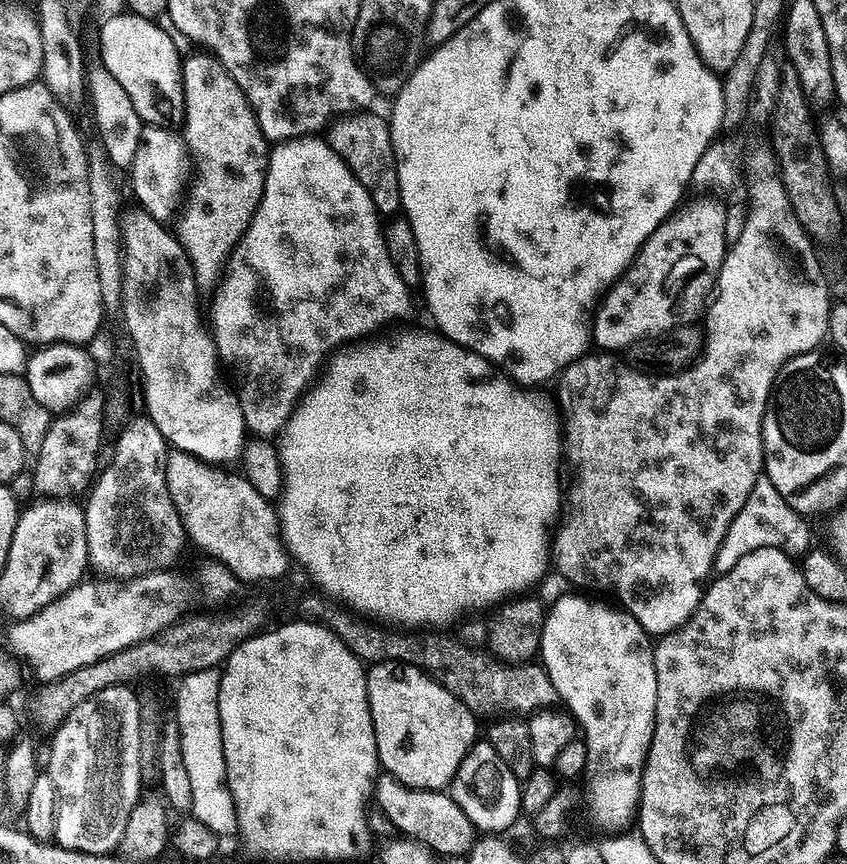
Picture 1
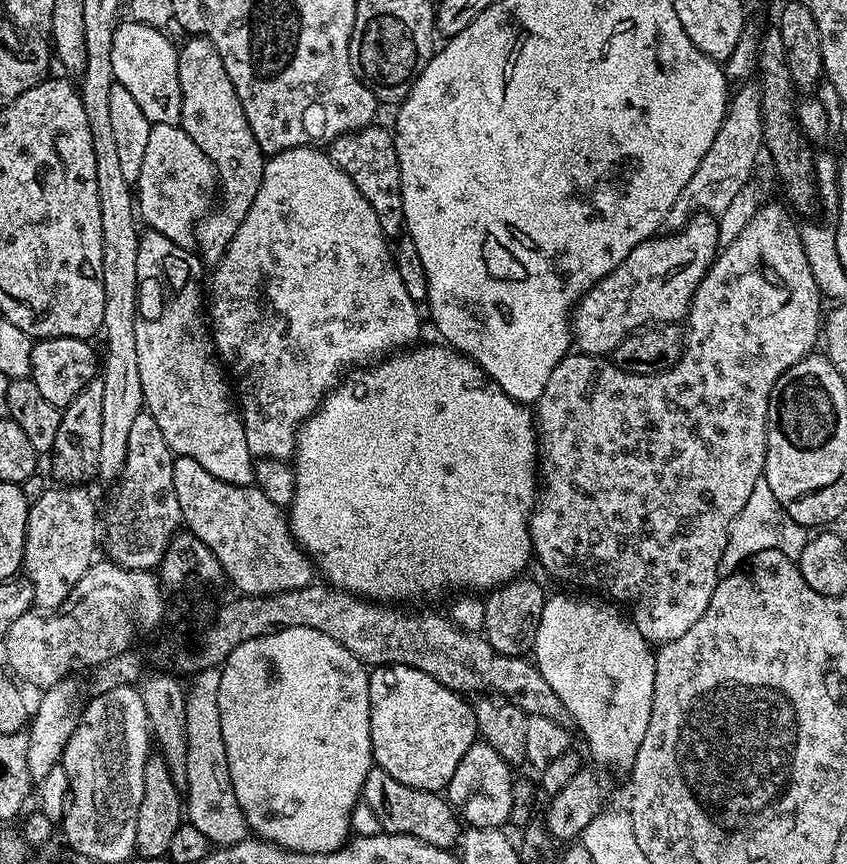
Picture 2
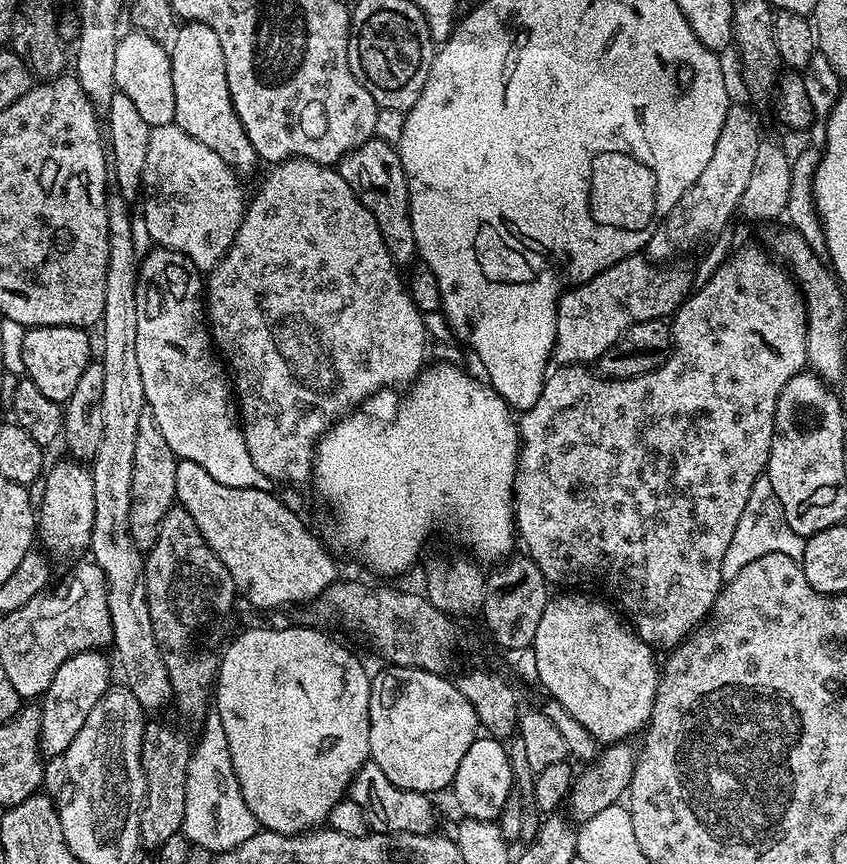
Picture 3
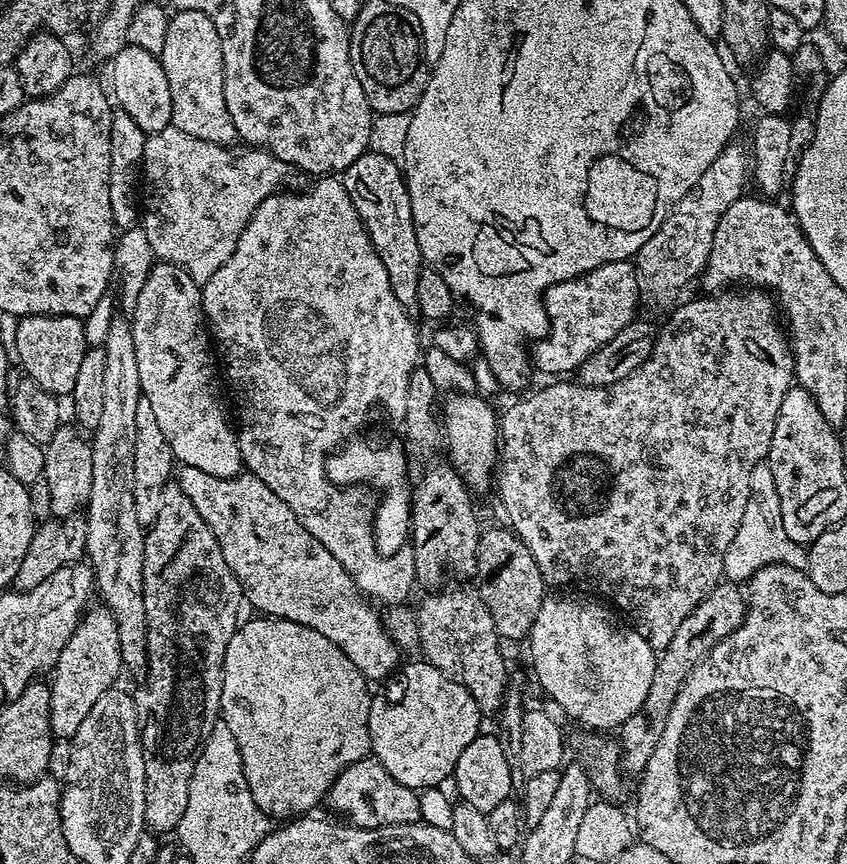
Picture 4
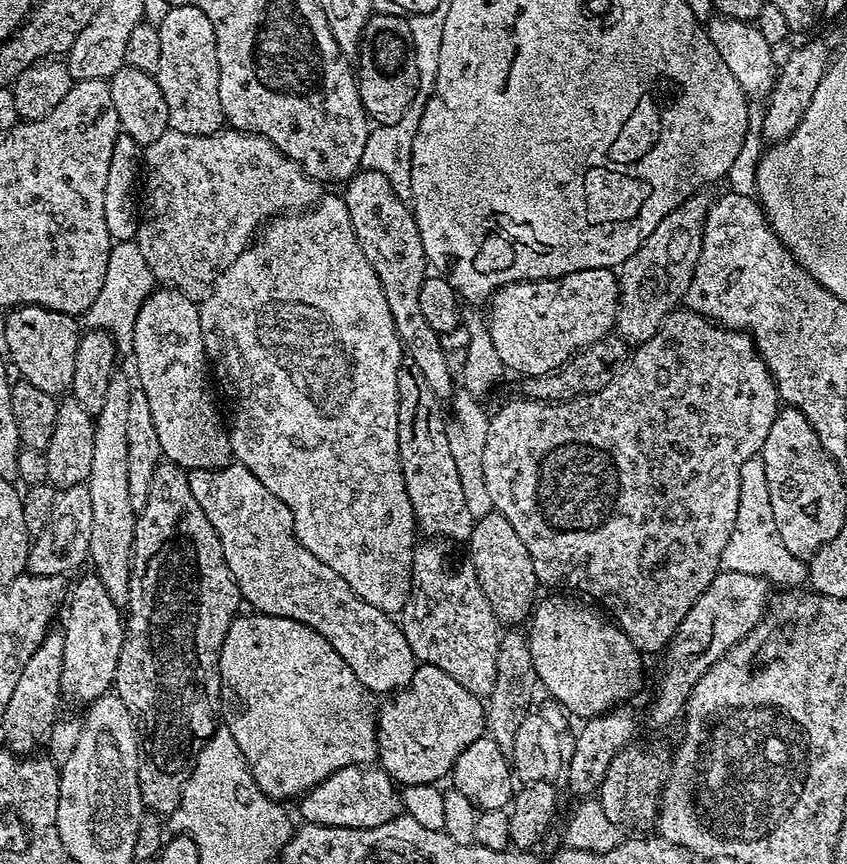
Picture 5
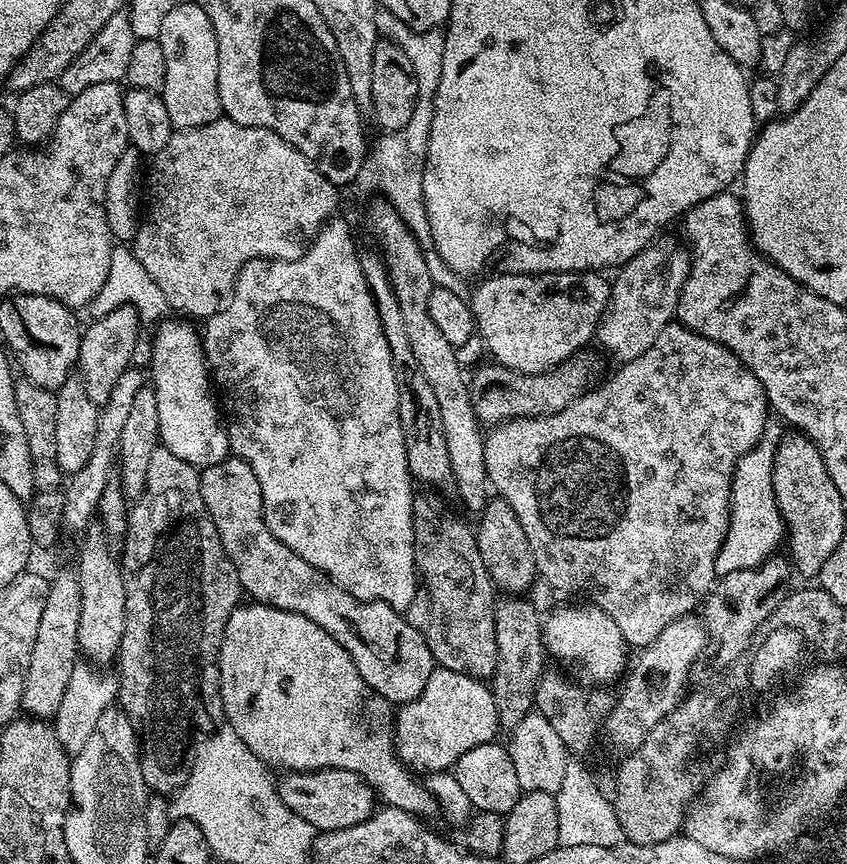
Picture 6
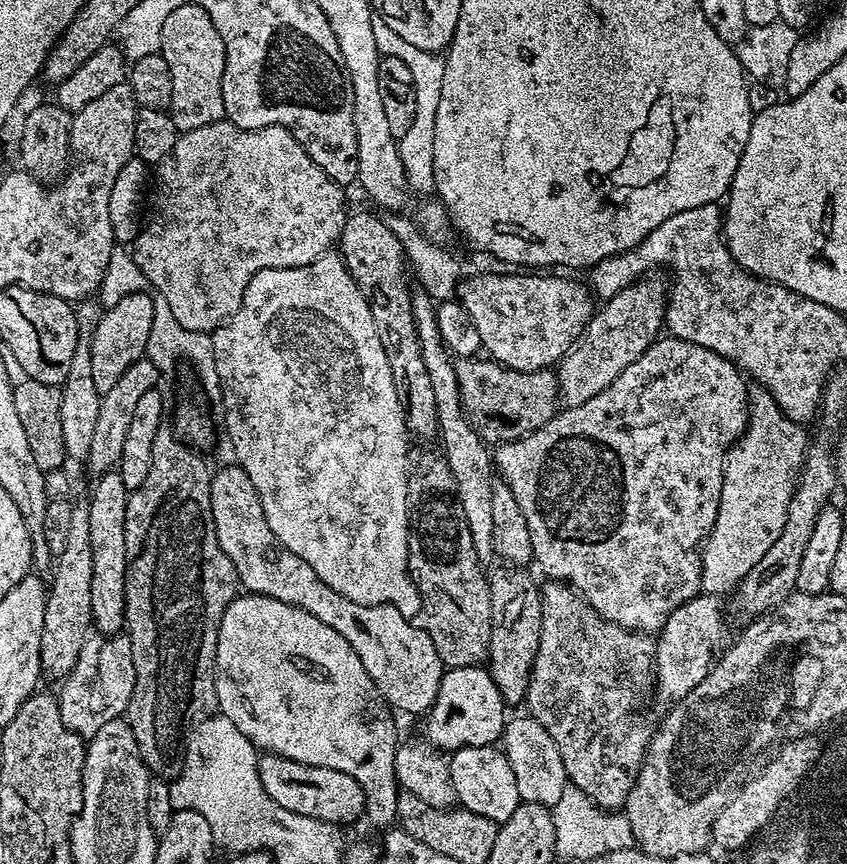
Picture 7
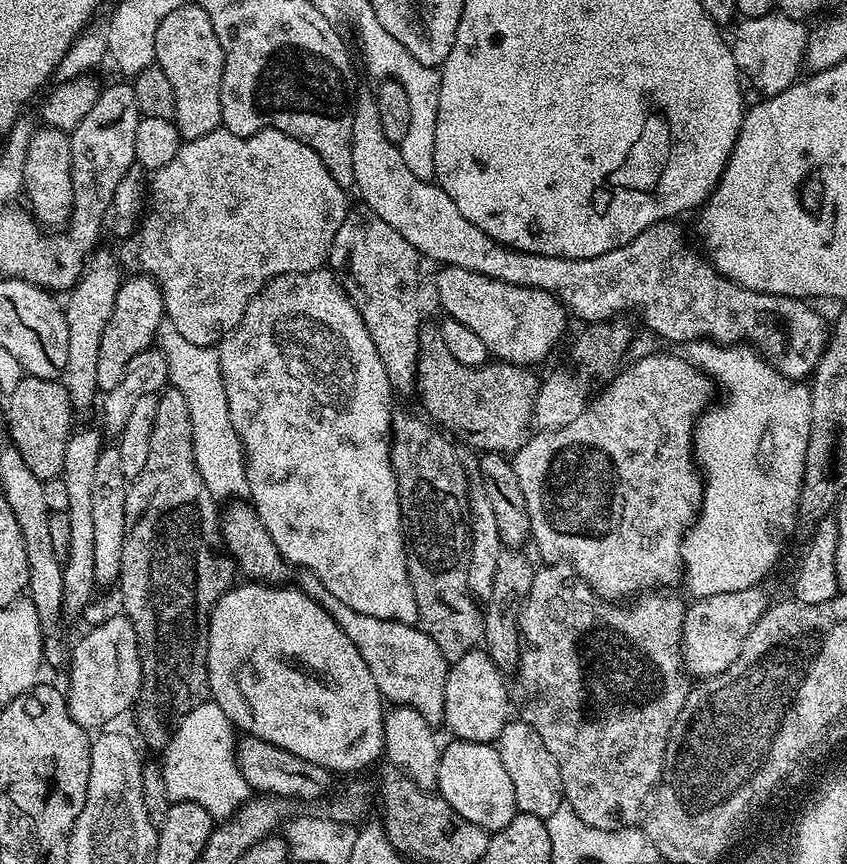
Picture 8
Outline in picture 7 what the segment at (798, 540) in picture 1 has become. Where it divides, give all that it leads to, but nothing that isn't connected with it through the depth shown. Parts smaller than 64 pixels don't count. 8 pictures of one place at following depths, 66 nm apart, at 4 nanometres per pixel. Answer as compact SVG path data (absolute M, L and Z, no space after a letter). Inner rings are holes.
M756 390L751 393L750 407L748 409L748 427L744 435L736 441L728 450L724 462L725 477L722 482L722 498L718 506L718 518L716 525L712 527L712 533L702 545L702 588L708 594L728 594L739 584L740 579L758 562L762 562L762 554L778 542L782 534L784 524L788 520L788 507L792 501L792 490L794 487L794 470L788 464L803 465L805 455L810 447L810 439L804 433L801 425L795 424L788 419L788 415L776 405L776 399L770 393L763 390ZM784 460L788 464L784 464ZM760 504L760 516L752 516L756 507ZM708 578L722 578L722 584L704 584Z

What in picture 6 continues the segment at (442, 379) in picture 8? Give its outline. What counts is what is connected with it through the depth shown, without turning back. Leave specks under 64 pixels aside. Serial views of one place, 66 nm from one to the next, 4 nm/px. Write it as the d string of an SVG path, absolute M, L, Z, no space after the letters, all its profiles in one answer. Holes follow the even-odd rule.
M581 350L569 360L563 360L557 368L538 374L515 372L498 363L488 362L485 368L478 369L470 376L476 417L485 425L495 426L505 424L507 420L516 420L519 416L549 416L566 410L566 406L583 396L605 375L605 357L599 351L592 351Z

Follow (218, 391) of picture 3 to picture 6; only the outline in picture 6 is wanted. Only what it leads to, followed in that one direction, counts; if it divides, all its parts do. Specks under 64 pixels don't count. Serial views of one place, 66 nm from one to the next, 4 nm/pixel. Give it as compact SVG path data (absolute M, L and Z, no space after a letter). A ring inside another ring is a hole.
M164 318L159 321L155 325L156 333L152 336L152 376L150 372L150 382L152 387L155 390L155 397L157 399L157 407L158 407L158 422L159 422L159 436L161 440L161 445L173 451L178 458L185 459L186 462L190 462L191 465L196 467L208 467L210 465L217 465L218 462L222 462L229 456L231 448L229 446L228 433L225 428L222 412L220 409L219 401L216 397L216 392L214 389L214 384L211 379L210 369L208 366L207 360L204 359L204 346L202 343L201 333L198 331L197 325L196 328L195 323L189 322L184 318L175 318L176 320L168 320L169 318Z

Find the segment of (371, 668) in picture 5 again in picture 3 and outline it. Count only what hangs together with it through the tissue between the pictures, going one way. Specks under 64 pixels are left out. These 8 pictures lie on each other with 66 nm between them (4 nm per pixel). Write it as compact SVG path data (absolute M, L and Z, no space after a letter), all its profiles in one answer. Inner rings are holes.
M180 460L174 474L176 499L179 507L194 518L194 526L202 530L202 538L218 554L222 566L230 570L234 586L241 597L244 596L256 608L267 610L288 610L293 606L303 606L318 598L328 586L338 579L336 560L324 549L324 544L303 524L301 517L284 505L279 495L271 496L271 491L258 488L238 489L216 482L198 463Z

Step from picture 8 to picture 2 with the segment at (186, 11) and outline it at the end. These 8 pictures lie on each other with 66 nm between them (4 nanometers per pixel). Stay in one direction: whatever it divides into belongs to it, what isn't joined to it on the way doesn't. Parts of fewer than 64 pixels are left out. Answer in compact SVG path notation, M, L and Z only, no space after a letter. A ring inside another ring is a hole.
M192 36L184 48L178 55L182 94L180 124L184 132L190 134L198 150L212 163L220 190L220 205L213 207L195 225L194 244L200 247L206 259L216 262L228 249L228 243L234 238L238 226L242 226L258 194L258 186L264 177L266 154L250 130L250 122L246 120L242 102L234 90L234 82L230 82L230 74L212 43L204 36Z

